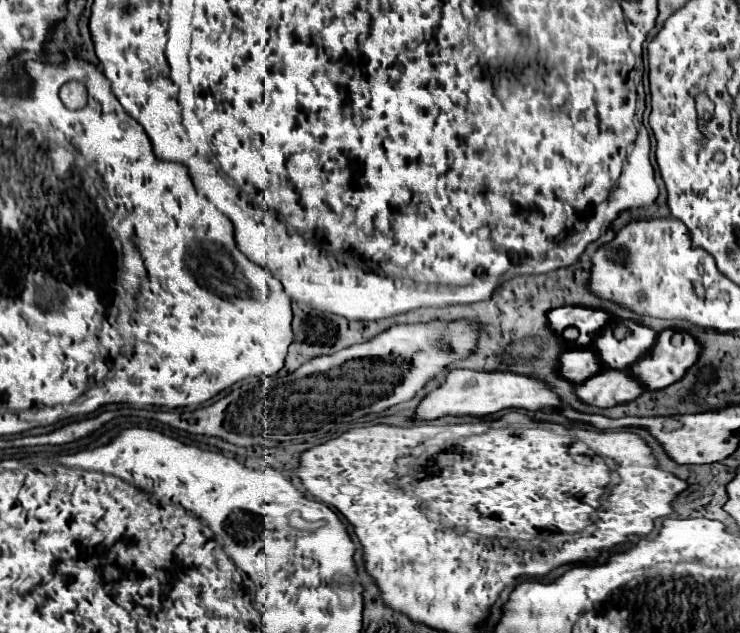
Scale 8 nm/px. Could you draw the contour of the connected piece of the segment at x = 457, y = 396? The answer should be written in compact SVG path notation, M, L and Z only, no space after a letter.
M452 369L448 371L448 379L428 393L422 403L416 407L416 419L438 419L446 415L454 417L484 417L494 411L514 407L514 409L548 409L548 407L558 407L560 399L558 393L554 393L544 381L526 377L526 375L516 375L510 371L472 371L472 369Z

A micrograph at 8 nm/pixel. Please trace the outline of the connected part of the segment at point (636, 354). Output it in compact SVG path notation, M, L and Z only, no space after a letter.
M624 319L608 323L600 337L596 337L594 349L604 365L612 369L626 369L640 361L644 353L652 349L652 343L656 343L654 329L632 319Z

